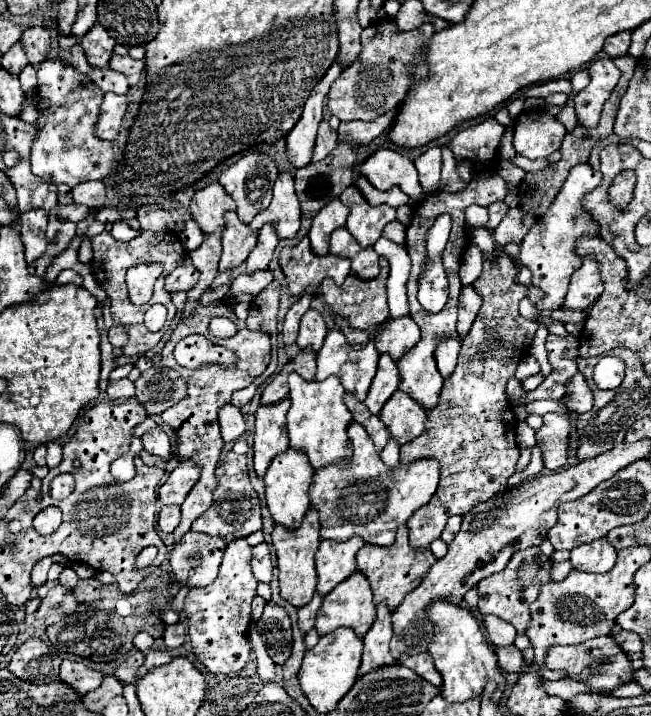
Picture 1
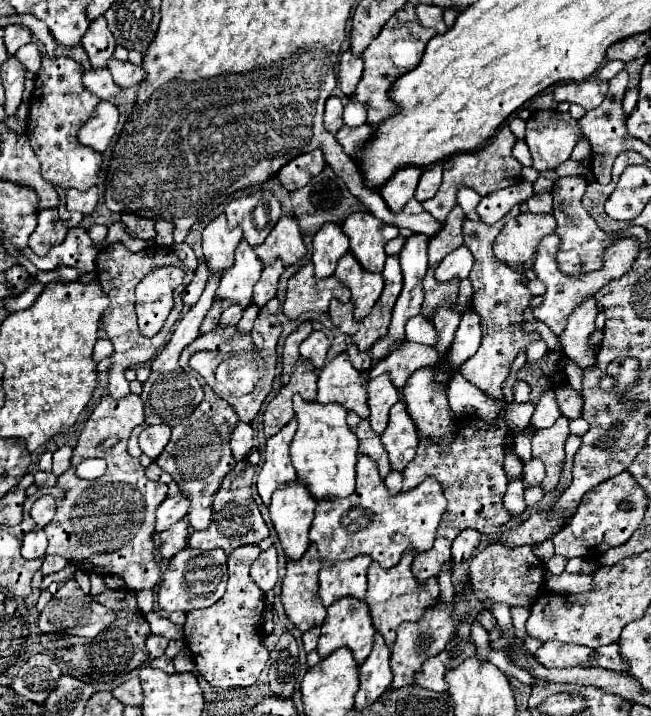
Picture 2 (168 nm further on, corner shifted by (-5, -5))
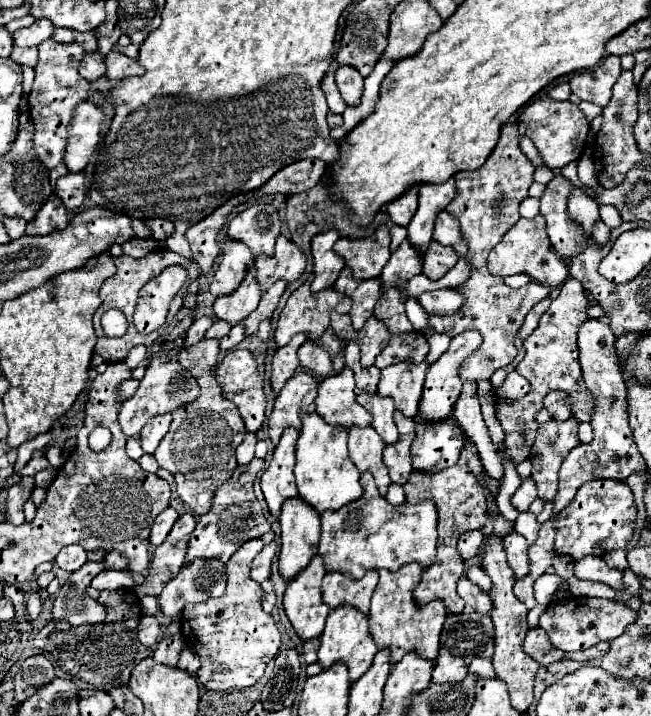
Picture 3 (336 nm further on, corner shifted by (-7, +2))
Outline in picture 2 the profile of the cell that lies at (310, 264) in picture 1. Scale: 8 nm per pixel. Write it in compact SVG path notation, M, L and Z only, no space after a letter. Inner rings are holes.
M307 263L289 279L283 313L293 321L303 321L305 313L327 313L331 299L349 303L351 293L335 277L315 279L313 265Z

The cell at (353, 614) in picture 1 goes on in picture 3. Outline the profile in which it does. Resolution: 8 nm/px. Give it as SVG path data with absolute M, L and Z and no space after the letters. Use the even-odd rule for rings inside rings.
M339 606L329 612L325 630L321 634L321 648L319 648L319 664L323 668L329 668L333 662L343 662L349 668L349 678L357 680L357 676L363 676L367 668L371 666L371 660L377 652L377 644L369 632L369 618L363 616L363 612L355 606Z

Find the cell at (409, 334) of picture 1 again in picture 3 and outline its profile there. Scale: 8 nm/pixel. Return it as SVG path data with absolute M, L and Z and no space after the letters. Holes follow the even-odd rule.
M399 360L397 364L391 364L381 370L377 392L381 396L391 396L395 400L397 410L413 418L421 400L425 370L427 370L427 360L419 364L411 360Z

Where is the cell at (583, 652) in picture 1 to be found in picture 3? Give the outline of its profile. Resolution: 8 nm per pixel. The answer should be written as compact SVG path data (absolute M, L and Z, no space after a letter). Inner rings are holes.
M543 628L529 630L527 640L523 642L523 650L543 666L557 662L557 660L563 660L563 656L565 656L565 652L561 652L559 648L555 648L549 642L549 636L547 636L547 632L543 632Z

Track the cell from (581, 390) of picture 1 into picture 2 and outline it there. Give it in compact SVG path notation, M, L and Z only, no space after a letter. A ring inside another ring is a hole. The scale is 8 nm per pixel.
M559 385L555 389L555 399L559 405L559 411L563 417L567 419L577 419L581 417L581 409L583 409L583 399L573 391L571 385Z

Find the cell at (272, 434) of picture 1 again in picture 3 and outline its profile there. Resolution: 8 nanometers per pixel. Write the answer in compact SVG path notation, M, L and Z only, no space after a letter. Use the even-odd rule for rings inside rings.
M289 426L285 428L269 468L261 476L261 490L265 494L267 506L273 516L279 516L281 504L287 498L297 496L297 486L295 486L295 476L293 476L293 466L295 466L295 444L299 438L299 430Z

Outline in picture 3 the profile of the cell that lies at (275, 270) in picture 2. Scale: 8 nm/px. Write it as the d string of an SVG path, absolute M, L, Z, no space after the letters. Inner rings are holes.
M277 280L277 282L261 296L259 306L245 318L245 332L247 332L247 334L257 332L259 322L265 320L265 318L269 318L269 316L273 314L273 310L277 308L279 298L281 298L281 294L283 294L283 290L285 290L285 286L287 286L287 284L283 284L283 282L285 282L285 280Z

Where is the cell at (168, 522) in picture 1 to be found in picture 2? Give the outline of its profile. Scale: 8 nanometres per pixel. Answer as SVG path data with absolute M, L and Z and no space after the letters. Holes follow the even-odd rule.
M177 521L173 527L161 533L161 545L159 545L159 557L169 561L177 551L187 547L187 535L189 535L189 525L187 521Z

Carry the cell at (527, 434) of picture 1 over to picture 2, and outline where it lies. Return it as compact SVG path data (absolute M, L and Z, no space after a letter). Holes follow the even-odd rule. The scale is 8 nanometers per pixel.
M531 459L529 463L525 463L525 467L523 467L523 485L525 487L541 485L543 477L545 477L545 467L543 467L541 459Z

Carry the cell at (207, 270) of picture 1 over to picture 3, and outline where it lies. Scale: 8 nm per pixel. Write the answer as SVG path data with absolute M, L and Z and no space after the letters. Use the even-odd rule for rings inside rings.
M185 344L173 348L173 350L165 350L165 352L159 352L151 358L151 364L147 366L147 374L145 378L141 380L139 384L139 390L135 392L135 396L131 396L121 412L119 412L119 424L123 428L123 434L125 436L135 436L141 432L141 428L153 418L153 416L159 416L159 414L171 414L175 412L177 408L185 406L185 404L191 404L195 402L195 398L199 398L199 384L197 380L179 364L177 356L179 352L185 348Z

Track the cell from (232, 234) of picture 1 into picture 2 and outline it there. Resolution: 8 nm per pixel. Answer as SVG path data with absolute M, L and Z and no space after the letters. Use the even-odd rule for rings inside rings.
M243 239L235 251L235 265L223 273L215 297L227 299L247 309L251 305L253 287L261 277L261 271L263 271L263 265L259 263L253 247L249 247L249 243L245 243Z

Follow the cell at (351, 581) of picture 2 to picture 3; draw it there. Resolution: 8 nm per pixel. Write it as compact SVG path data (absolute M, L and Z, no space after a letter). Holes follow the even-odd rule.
M367 570L363 578L357 580L343 572L327 572L323 578L323 600L329 608L351 604L367 614L377 578L377 570Z

